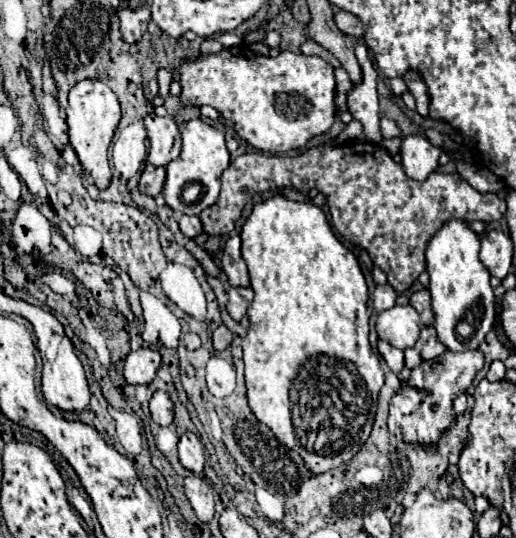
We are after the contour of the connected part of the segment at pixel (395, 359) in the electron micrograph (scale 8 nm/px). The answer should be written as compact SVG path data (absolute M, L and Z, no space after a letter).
M378 341L378 351L384 357L384 361L388 363L388 367L392 369L392 373L400 373L404 369L404 351L388 345L388 341Z

